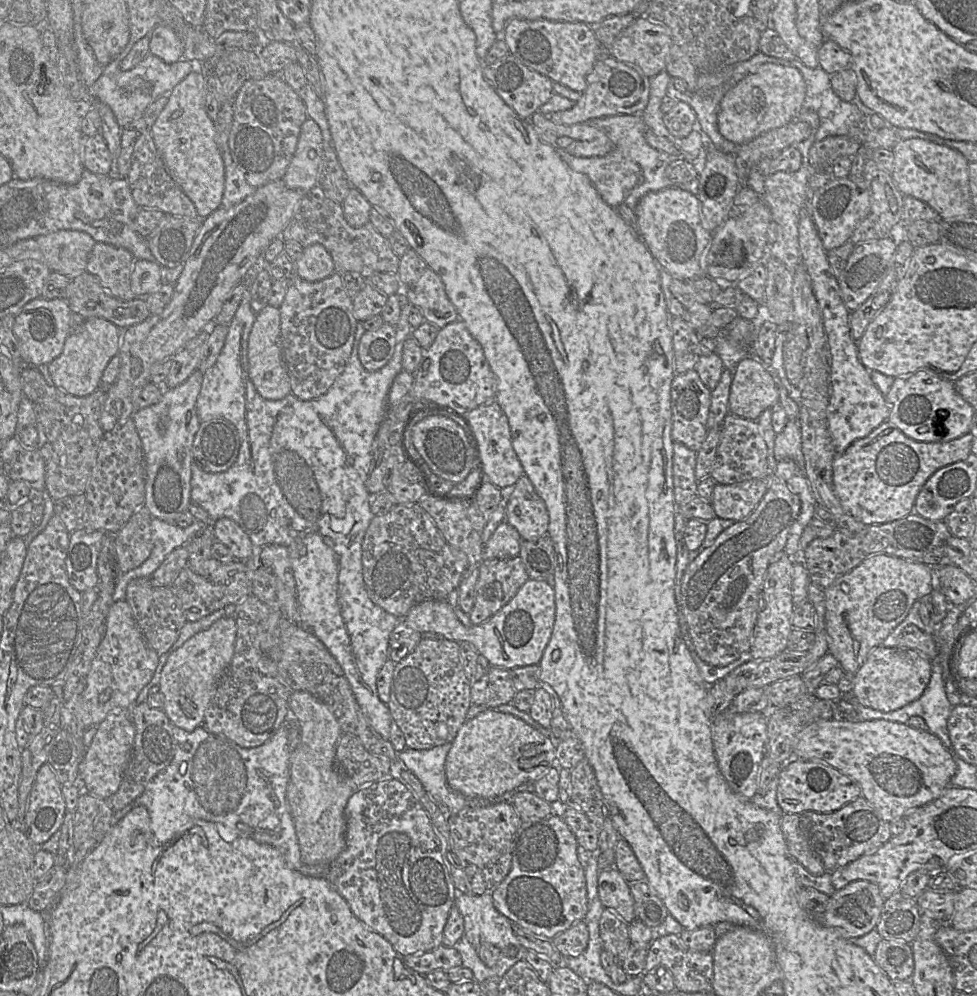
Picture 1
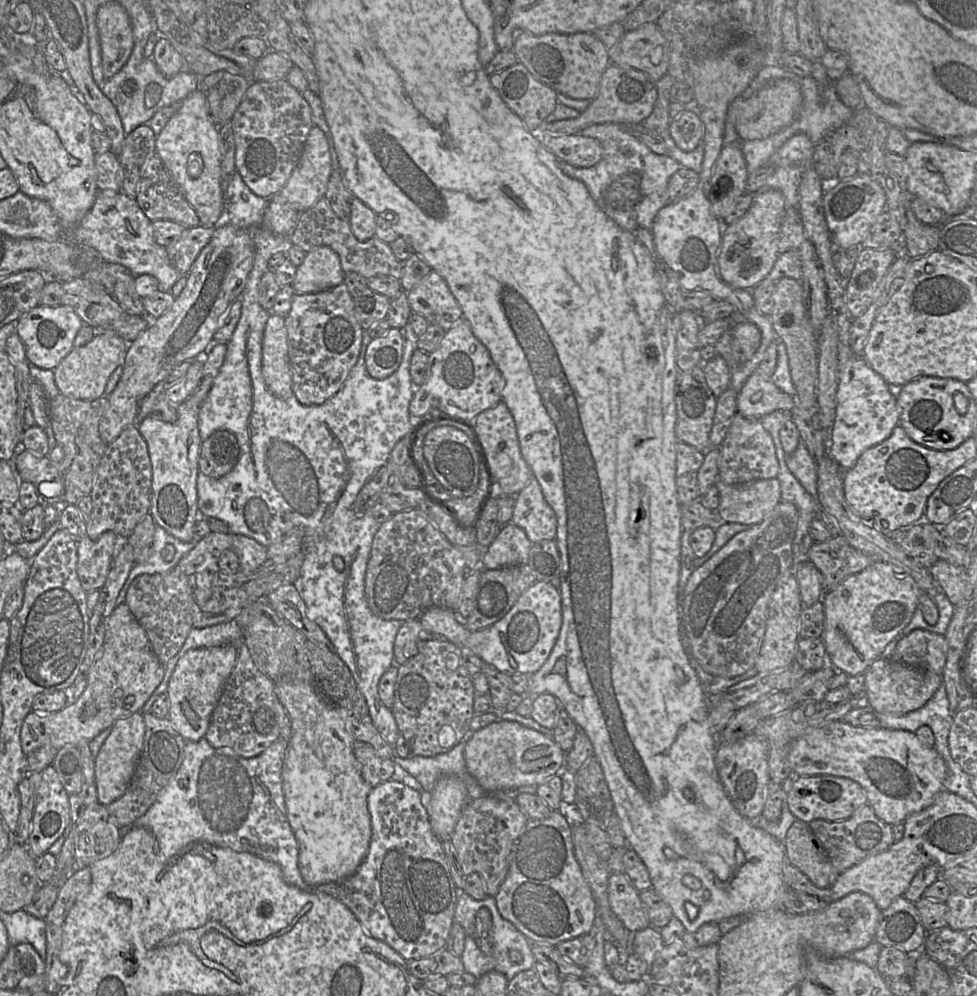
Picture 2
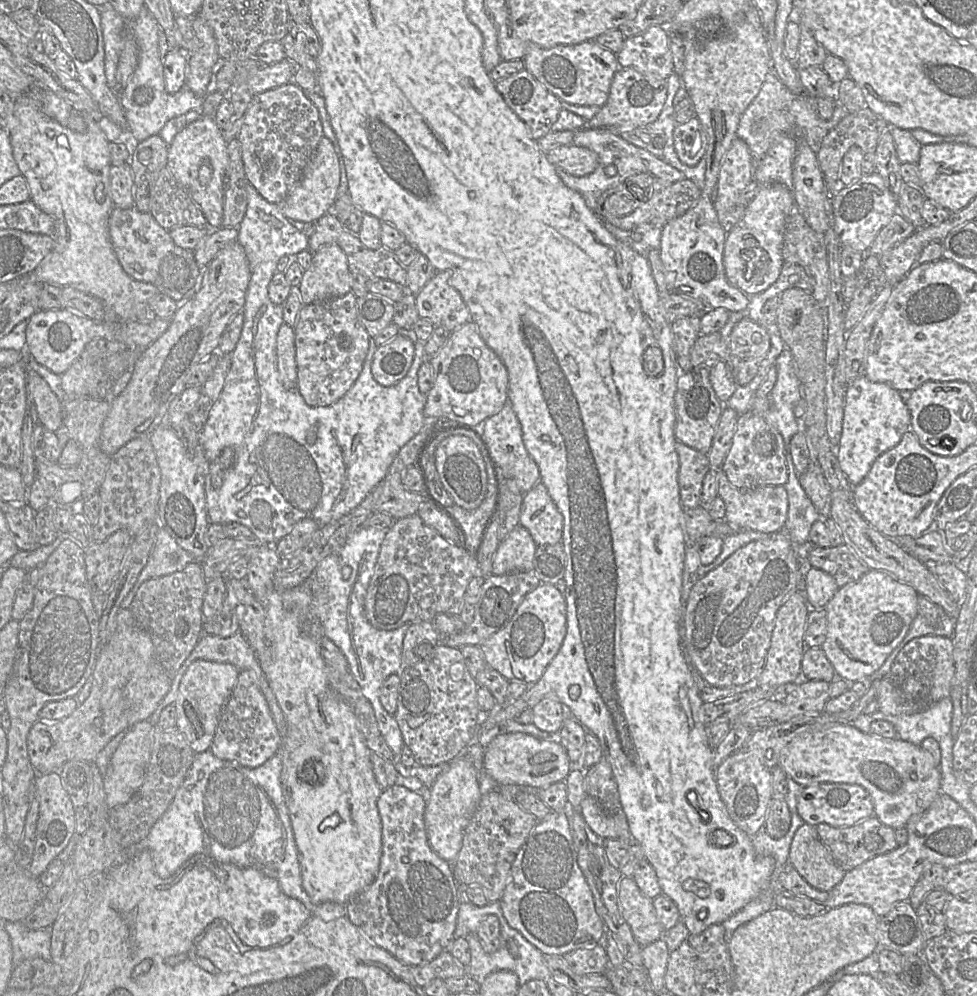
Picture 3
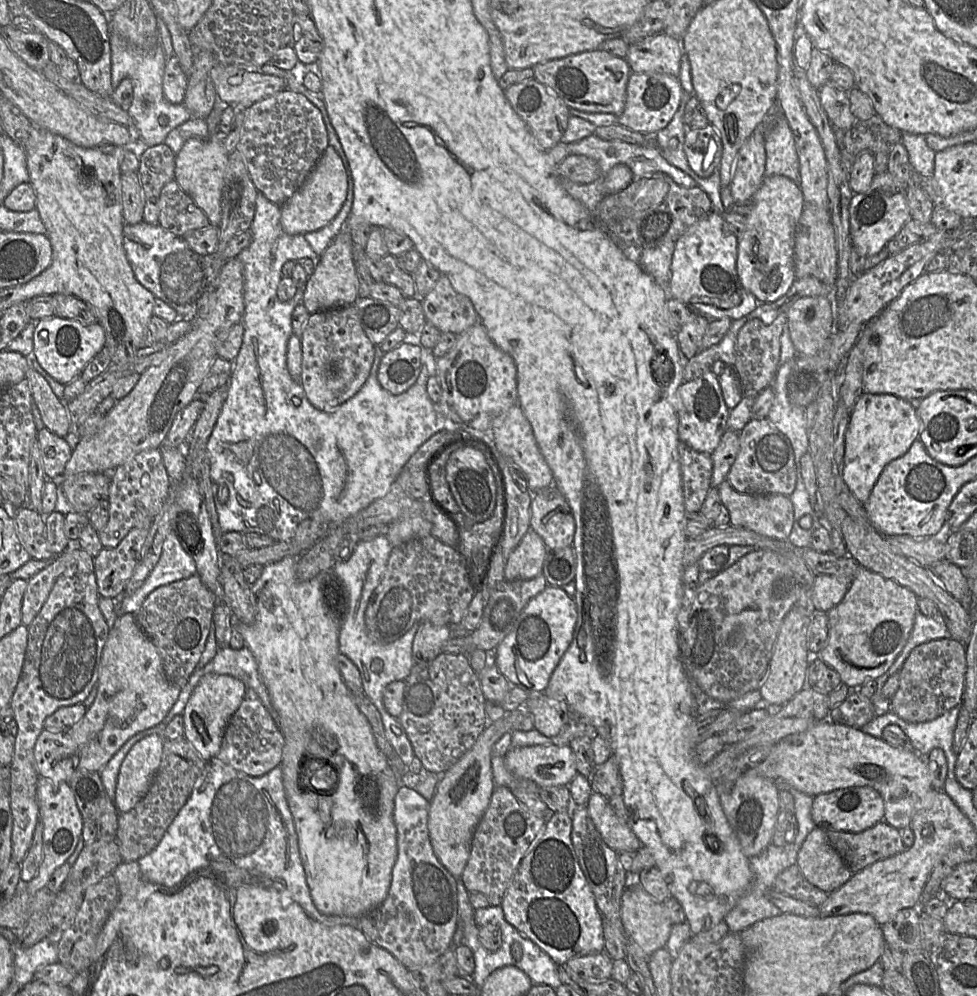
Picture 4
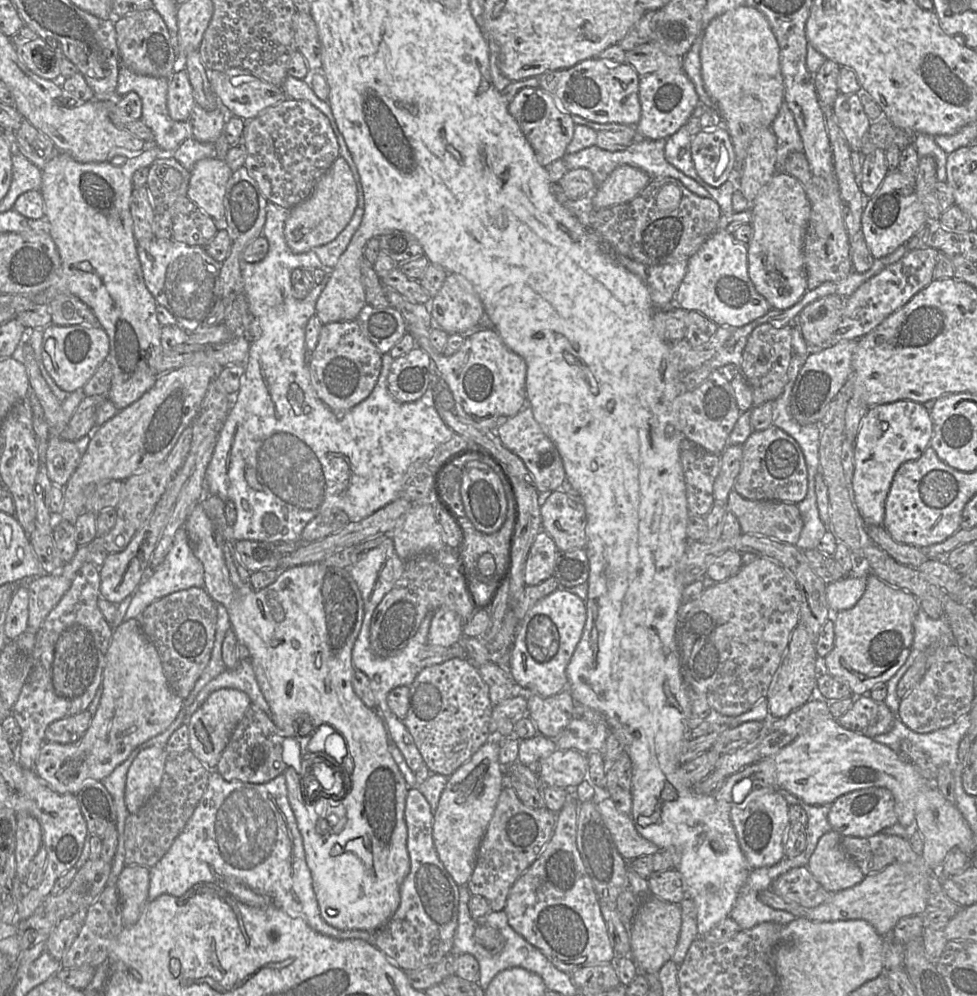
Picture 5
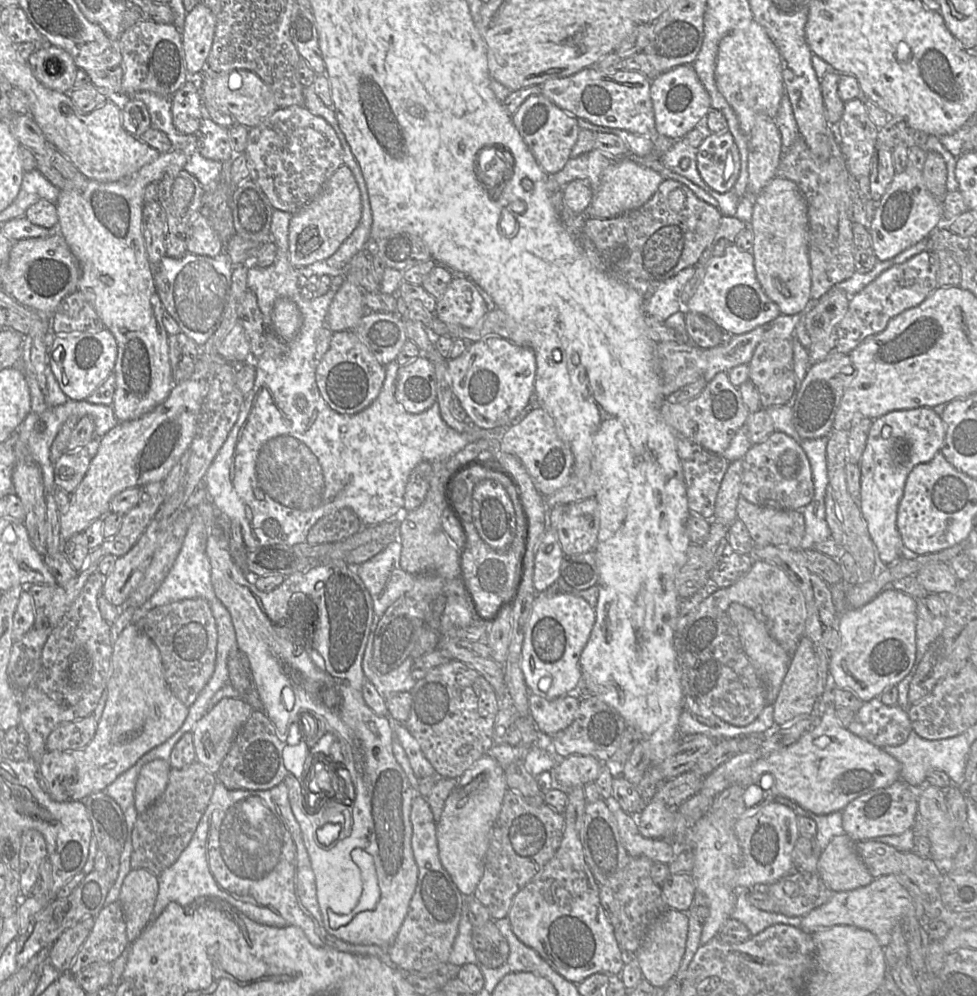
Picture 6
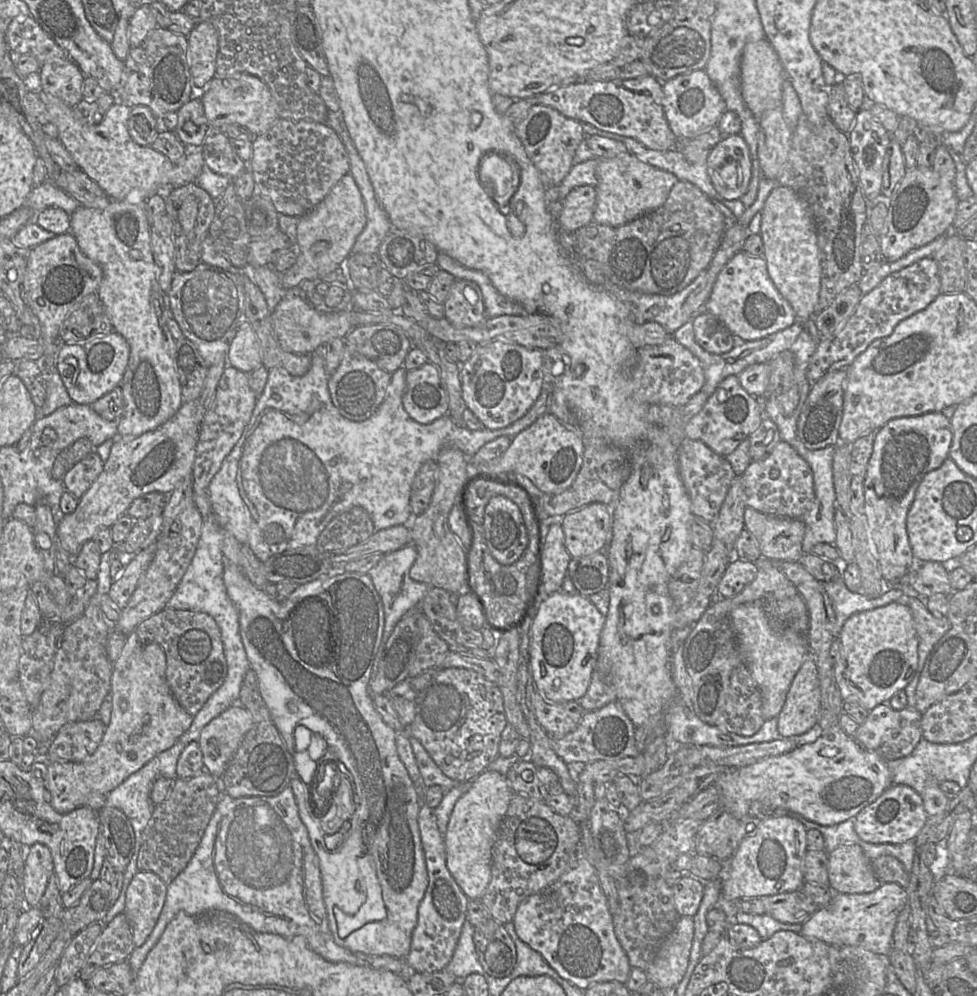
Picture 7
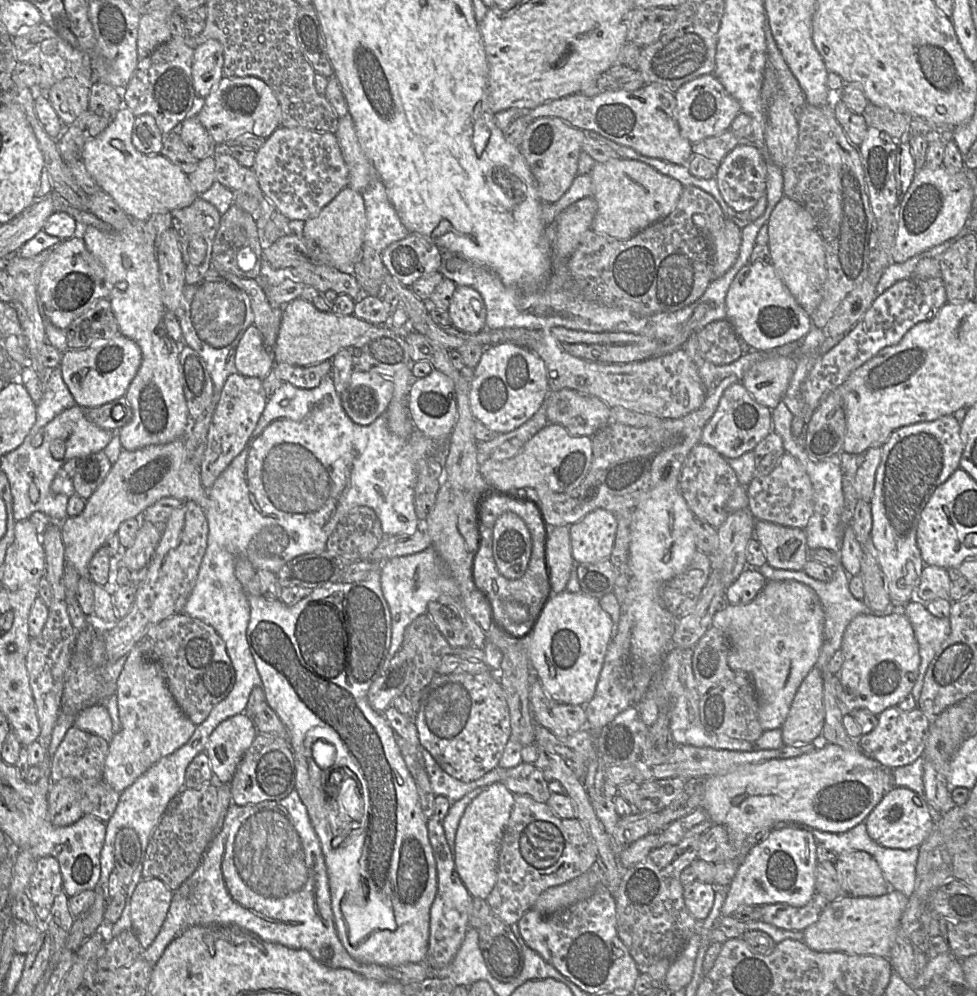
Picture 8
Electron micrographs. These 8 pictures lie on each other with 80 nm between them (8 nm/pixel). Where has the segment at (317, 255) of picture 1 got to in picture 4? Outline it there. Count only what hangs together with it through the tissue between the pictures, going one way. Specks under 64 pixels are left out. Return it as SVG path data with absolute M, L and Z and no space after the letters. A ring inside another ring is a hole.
M343 231L318 257L314 272L308 276L303 289L303 304L310 314L354 304L359 298L358 287L352 238L348 231Z

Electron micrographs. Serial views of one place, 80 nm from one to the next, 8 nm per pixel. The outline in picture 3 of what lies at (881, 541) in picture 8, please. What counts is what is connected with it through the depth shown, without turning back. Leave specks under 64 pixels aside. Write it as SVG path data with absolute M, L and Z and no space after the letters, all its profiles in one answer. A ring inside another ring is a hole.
M862 375L846 387L841 438L838 447L831 444L831 451L850 484L855 486L863 481L873 462L895 447L909 430L911 415L899 391L886 383L872 382Z

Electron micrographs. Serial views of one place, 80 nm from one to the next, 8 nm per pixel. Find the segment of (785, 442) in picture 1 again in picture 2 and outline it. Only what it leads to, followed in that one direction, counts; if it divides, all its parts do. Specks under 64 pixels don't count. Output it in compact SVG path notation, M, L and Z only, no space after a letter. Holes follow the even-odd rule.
M801 439L795 451L787 455L786 464L804 489L817 501L816 463Z

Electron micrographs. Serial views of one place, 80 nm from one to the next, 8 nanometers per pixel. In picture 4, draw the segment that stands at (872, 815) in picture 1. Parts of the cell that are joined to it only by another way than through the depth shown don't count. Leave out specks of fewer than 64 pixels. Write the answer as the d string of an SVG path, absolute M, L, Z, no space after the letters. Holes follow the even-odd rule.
M885 821L858 833L826 830L826 835L853 873L907 849L899 830Z

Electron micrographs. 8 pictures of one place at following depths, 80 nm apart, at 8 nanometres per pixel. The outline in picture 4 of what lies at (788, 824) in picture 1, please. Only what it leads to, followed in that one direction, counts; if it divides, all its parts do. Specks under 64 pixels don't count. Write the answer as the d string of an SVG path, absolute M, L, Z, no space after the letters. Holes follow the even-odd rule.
M816 827L806 836L798 851L796 865L812 885L828 894L845 884L853 875L829 843L823 828Z

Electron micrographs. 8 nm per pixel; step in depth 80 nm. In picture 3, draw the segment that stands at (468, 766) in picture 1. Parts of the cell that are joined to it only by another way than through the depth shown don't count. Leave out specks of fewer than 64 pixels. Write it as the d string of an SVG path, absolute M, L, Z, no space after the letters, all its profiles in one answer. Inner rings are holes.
M522 732L497 735L485 748L483 766L500 785L530 785L538 788L565 781L573 768L565 748L560 743Z

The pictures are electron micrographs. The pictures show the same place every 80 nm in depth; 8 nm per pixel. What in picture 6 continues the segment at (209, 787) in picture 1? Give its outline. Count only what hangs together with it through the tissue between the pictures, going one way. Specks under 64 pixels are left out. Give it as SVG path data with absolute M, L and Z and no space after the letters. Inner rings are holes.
M217 781L210 802L190 843L171 867L157 875L159 892L153 919L159 917L171 902L187 906L201 897L216 897L229 902L257 923L295 926L317 947L379 957L387 965L397 968L387 958L387 947L345 942L330 934L325 928L317 900L314 870L299 823L293 815L288 792L285 781L269 790L229 790L222 782Z

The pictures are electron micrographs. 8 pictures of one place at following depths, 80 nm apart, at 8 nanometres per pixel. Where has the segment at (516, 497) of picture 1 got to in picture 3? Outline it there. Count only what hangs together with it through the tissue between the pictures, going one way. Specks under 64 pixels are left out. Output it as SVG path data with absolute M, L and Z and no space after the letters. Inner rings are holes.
M541 481L524 494L520 525L530 532L537 545L562 543L563 515Z

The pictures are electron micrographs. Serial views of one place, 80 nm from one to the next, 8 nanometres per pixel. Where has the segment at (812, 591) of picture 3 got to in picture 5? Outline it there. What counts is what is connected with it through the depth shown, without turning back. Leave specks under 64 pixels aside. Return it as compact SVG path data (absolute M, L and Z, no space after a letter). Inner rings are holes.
M845 576L840 580L826 584L826 600L833 611L850 609L856 605L865 592L864 577Z

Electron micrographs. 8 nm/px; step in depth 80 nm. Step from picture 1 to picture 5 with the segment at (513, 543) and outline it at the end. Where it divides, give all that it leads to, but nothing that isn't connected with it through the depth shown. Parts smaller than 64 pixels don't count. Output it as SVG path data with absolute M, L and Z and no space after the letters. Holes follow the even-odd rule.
M540 531L531 546L525 562L526 585L537 585L551 577L558 549L546 531Z

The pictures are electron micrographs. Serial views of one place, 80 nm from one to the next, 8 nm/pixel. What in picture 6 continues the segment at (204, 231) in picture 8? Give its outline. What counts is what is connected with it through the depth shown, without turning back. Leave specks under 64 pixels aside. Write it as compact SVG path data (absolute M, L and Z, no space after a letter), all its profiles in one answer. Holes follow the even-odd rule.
M186 170L177 176L165 175L156 182L157 202L166 214L166 255L181 258L187 253L185 233L191 216L200 212L205 190Z

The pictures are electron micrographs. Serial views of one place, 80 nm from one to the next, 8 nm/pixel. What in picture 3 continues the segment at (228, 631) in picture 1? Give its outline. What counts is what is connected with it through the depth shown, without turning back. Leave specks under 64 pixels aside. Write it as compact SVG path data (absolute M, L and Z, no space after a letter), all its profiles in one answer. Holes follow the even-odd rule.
M197 659L187 665L179 683L174 707L176 727L194 753L209 750L219 716L237 683L239 671L228 663Z

